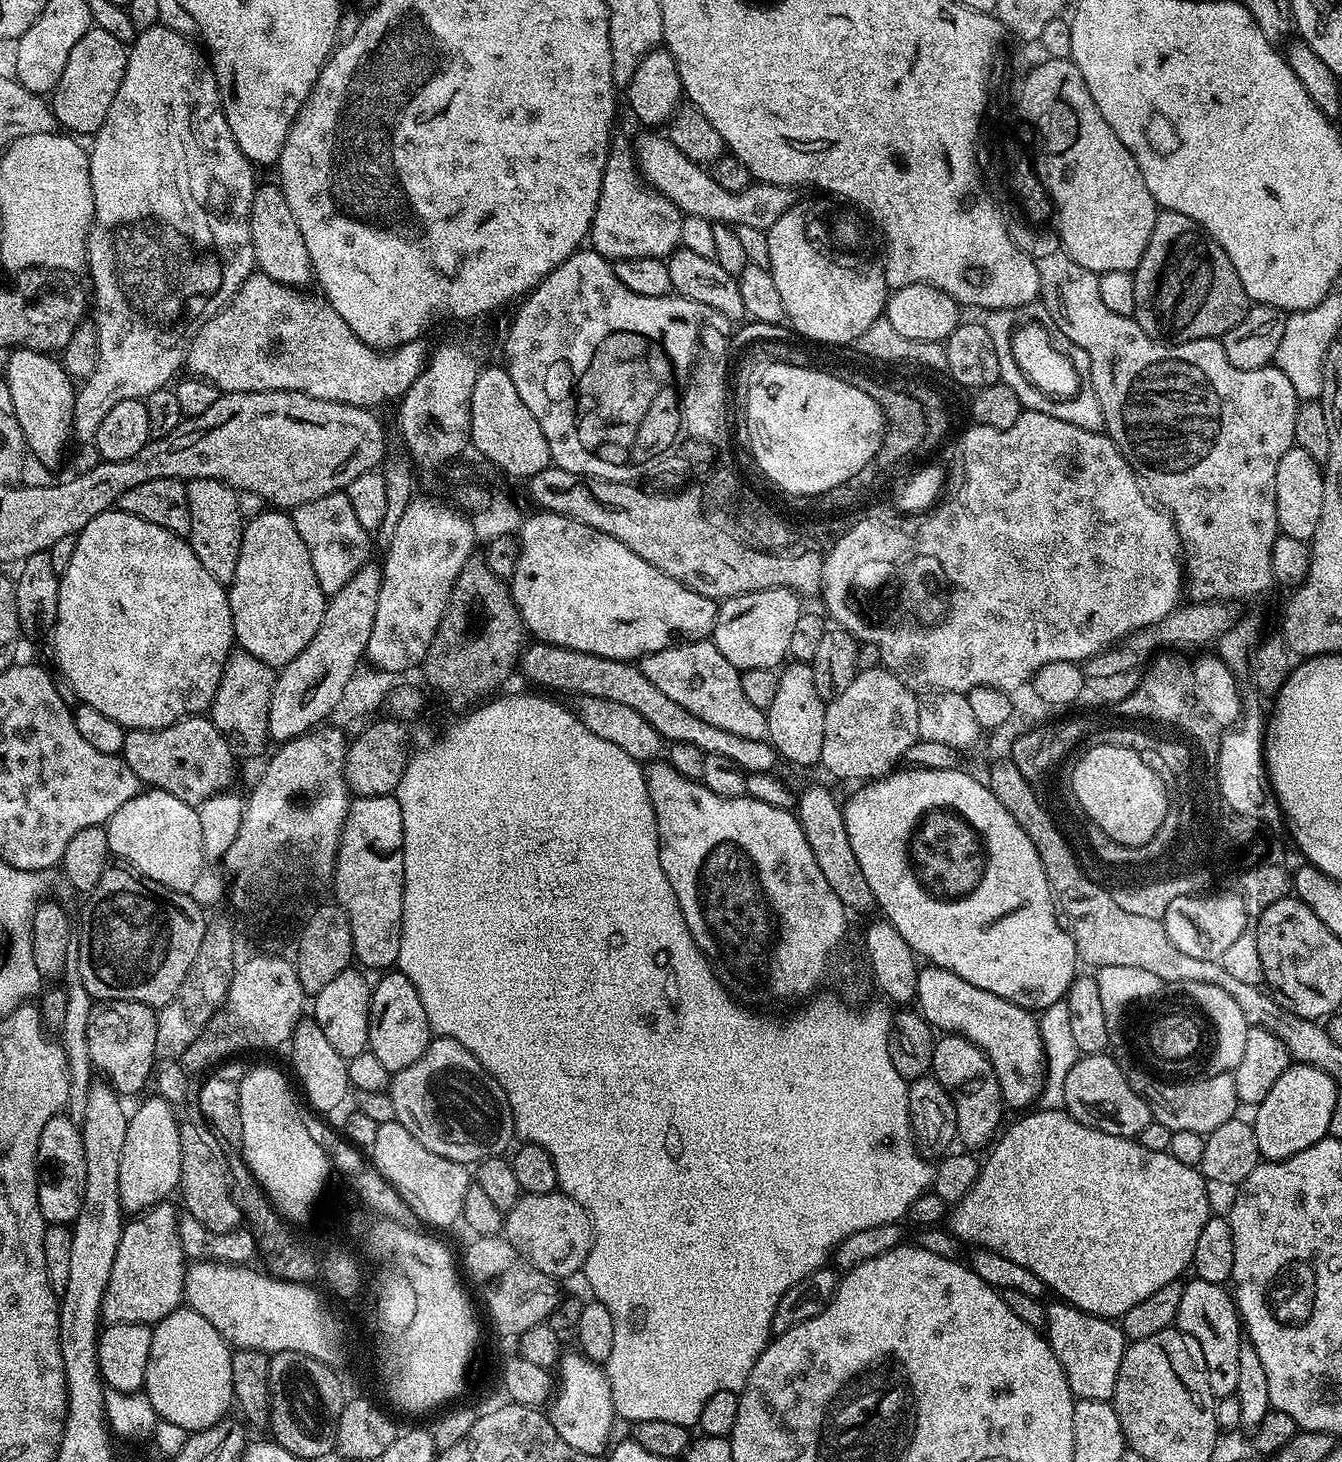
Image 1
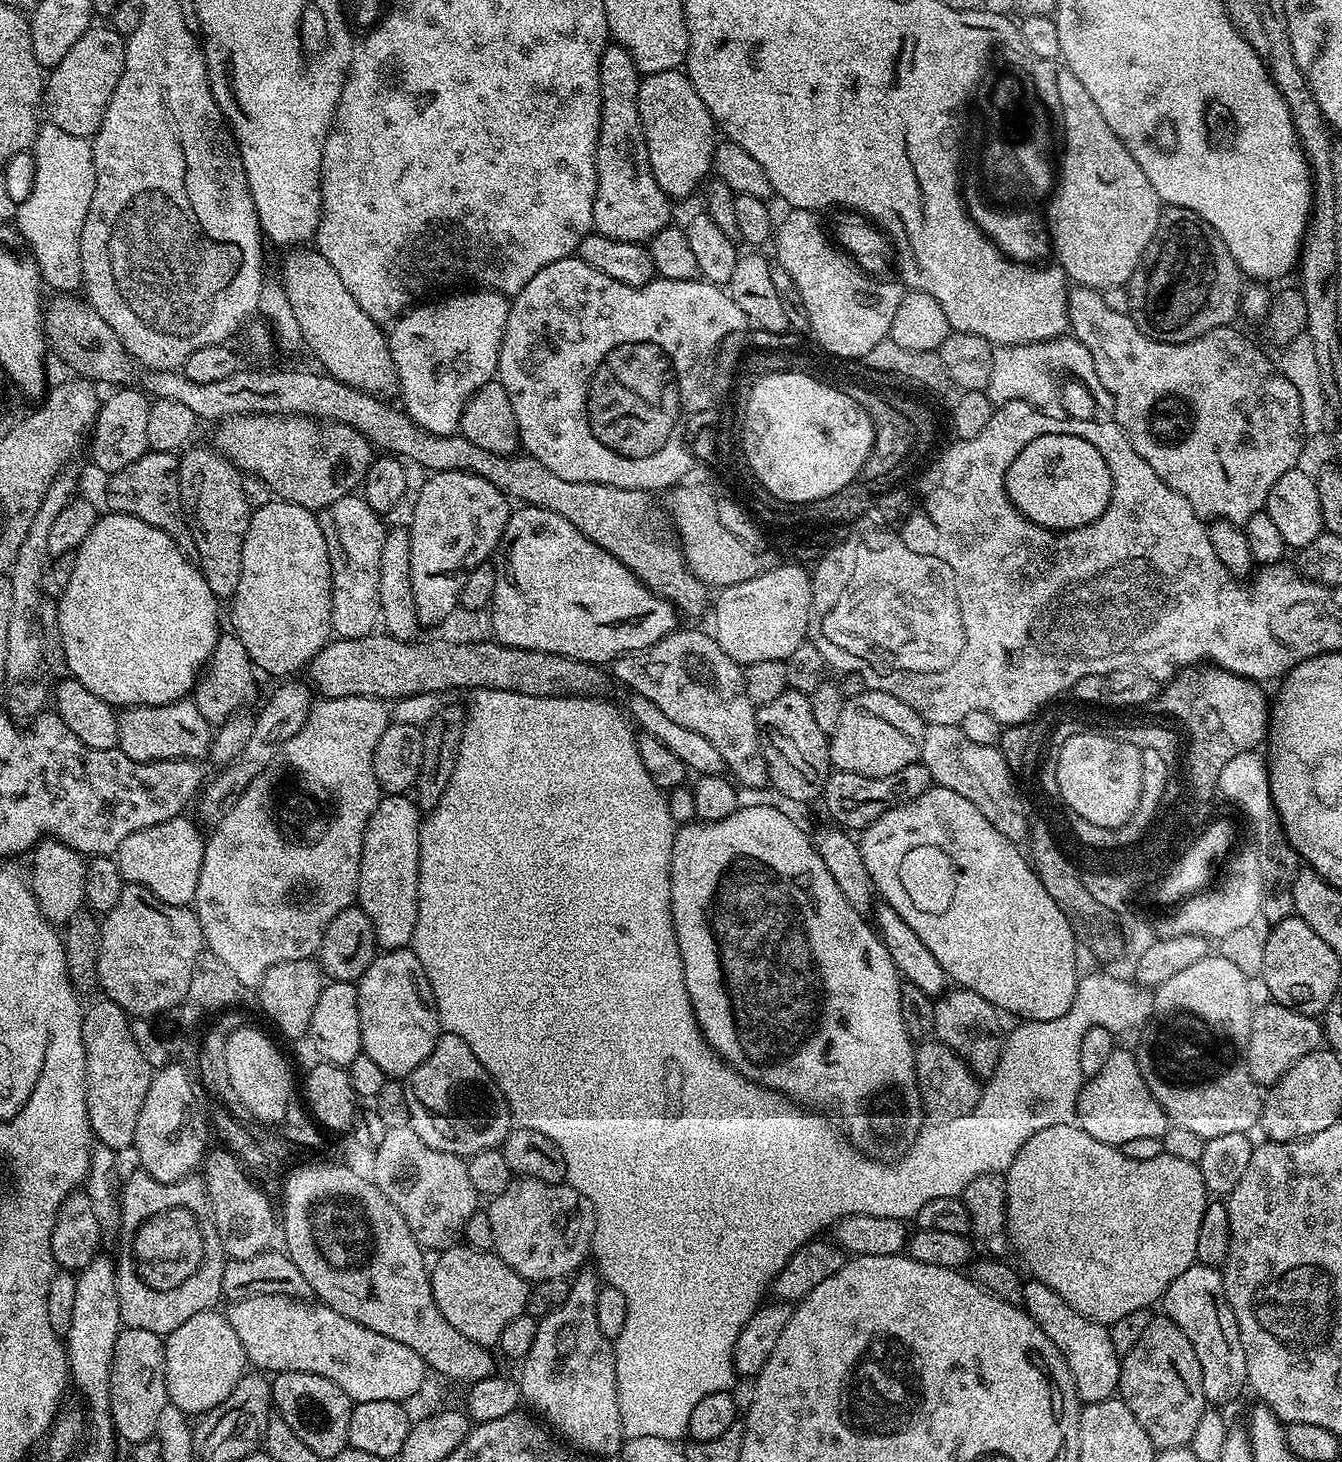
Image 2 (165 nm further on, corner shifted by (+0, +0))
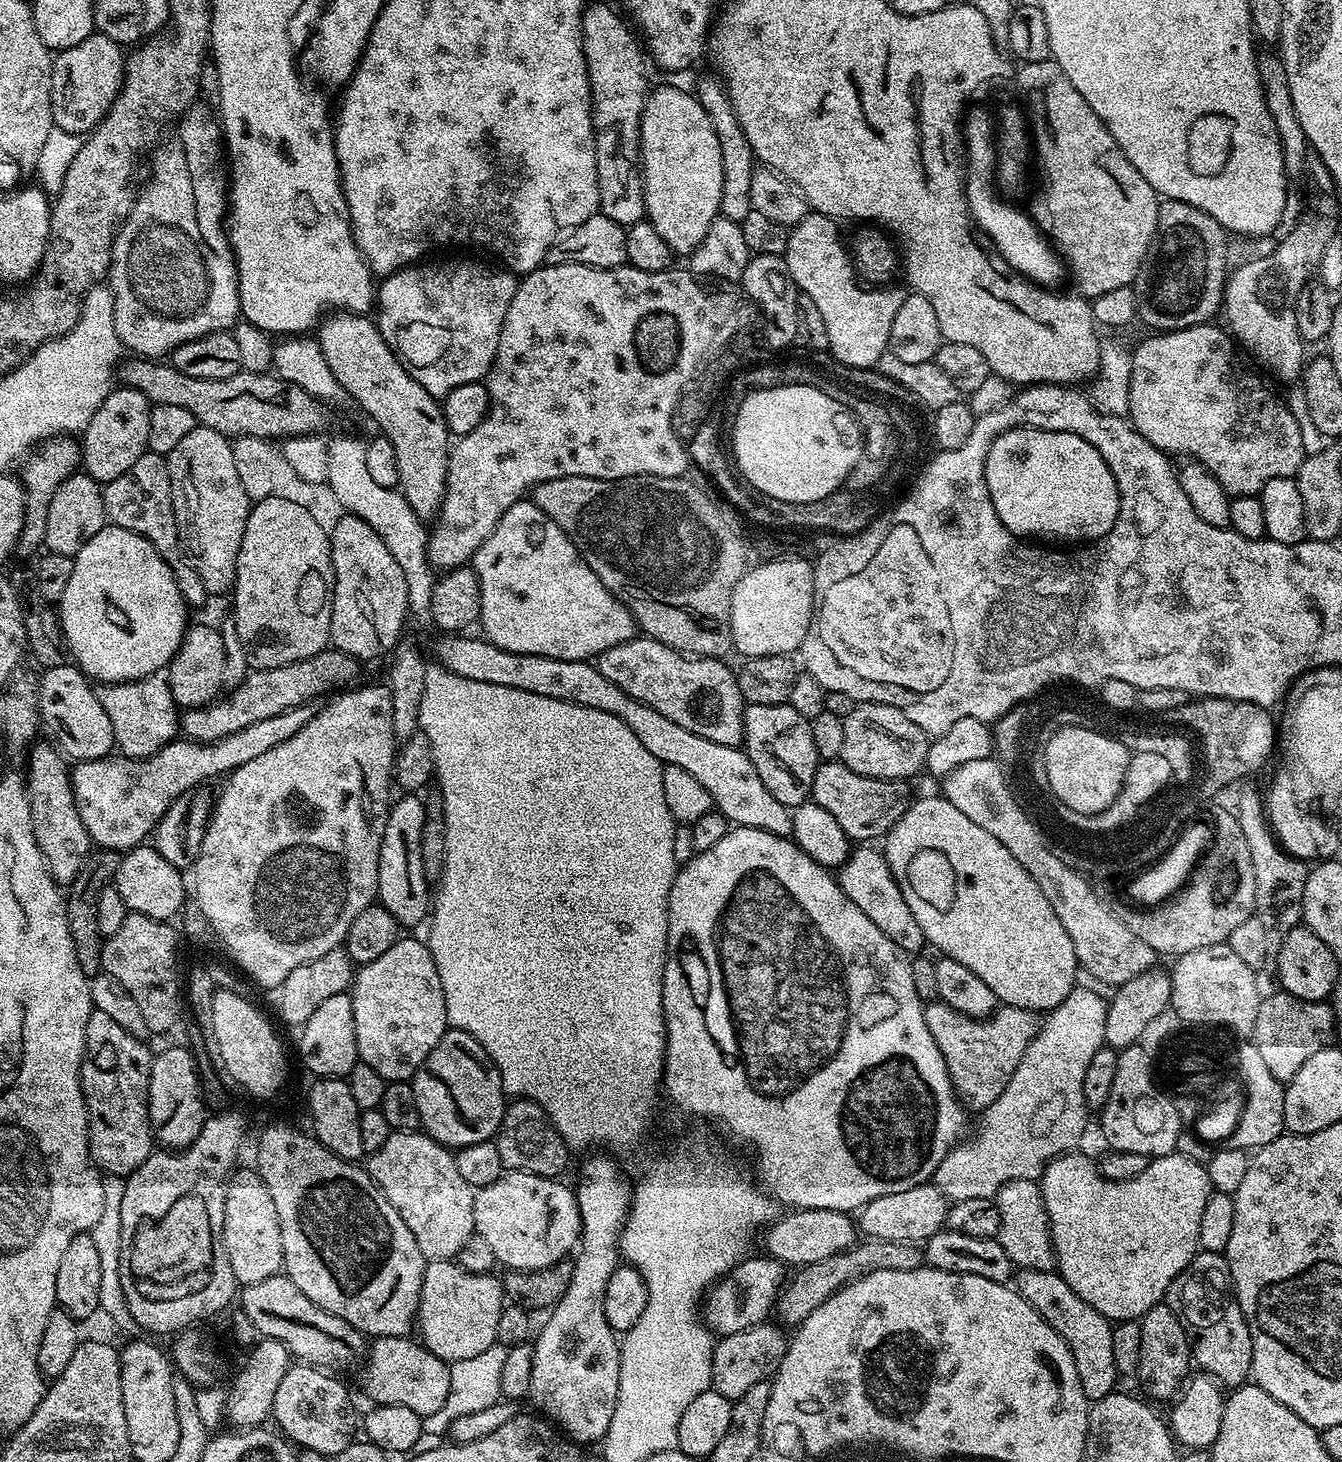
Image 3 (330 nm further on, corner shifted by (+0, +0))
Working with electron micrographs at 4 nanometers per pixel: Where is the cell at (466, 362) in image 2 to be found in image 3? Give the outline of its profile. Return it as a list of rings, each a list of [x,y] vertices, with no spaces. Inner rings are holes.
[[[460,260],[457,264],[428,264],[429,262],[417,262],[407,268],[400,268],[391,276],[383,277],[378,284],[378,312],[380,308],[380,320],[378,327],[382,338],[390,346],[390,350],[402,362],[402,366],[427,390],[431,396],[443,398],[450,394],[458,386],[466,386],[483,381],[487,377],[488,371],[492,368],[494,354],[498,350],[498,338],[502,334],[502,322],[506,318],[506,310],[510,310],[510,302],[516,293],[517,277],[507,270],[491,272],[488,268],[483,268],[480,264],[471,264],[468,260]]]

